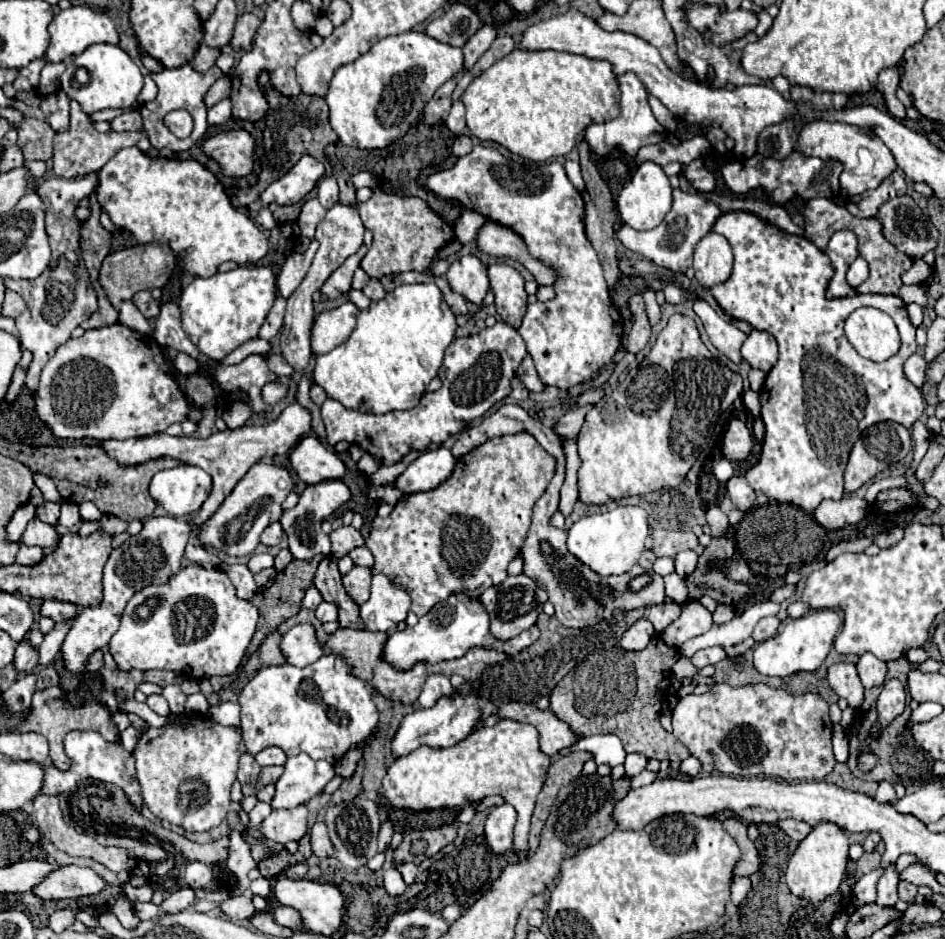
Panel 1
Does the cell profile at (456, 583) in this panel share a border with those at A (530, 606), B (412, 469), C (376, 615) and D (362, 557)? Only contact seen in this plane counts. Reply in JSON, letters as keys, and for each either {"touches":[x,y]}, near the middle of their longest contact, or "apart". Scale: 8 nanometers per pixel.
{"A":{"touches":[494,585]},"B":{"touches":[437,486]},"C":{"touches":[396,586]},"D":{"touches":[372,555]}}

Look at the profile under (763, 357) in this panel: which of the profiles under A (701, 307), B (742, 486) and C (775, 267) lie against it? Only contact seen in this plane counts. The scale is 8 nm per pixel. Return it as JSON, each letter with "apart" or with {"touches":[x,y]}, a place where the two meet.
{"A":{"touches":[740,349]},"B":"apart","C":{"touches":[776,344]}}

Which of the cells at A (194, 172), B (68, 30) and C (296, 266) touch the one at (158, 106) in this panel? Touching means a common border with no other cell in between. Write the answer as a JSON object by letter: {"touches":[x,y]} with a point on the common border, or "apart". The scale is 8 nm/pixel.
{"A":{"touches":[151,155]},"B":"apart","C":"apart"}

